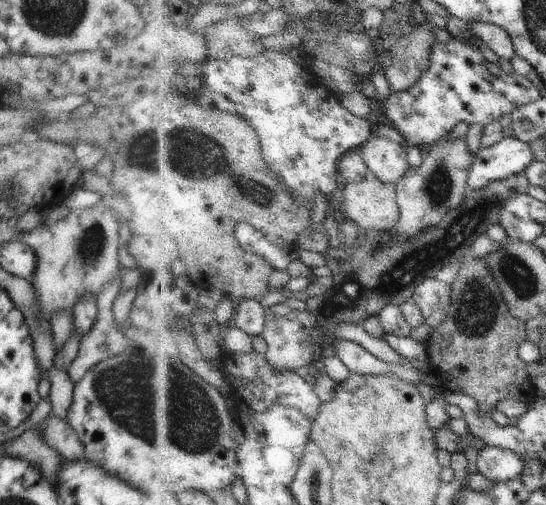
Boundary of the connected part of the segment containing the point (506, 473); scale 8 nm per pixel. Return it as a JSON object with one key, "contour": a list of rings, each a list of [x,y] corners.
{"contour":[[[485,446],[477,459],[477,469],[495,483],[518,479],[526,469],[526,459],[510,449]]]}

